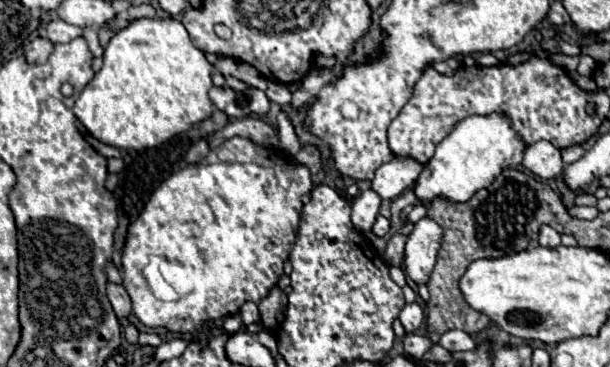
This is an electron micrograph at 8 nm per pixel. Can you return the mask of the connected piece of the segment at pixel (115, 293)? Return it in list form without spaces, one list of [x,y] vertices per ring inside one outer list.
[[[108,283],[108,299],[114,307],[114,313],[118,319],[124,319],[130,315],[132,311],[132,305],[130,305],[130,297],[126,293],[126,289],[122,285],[114,285],[114,283]]]

